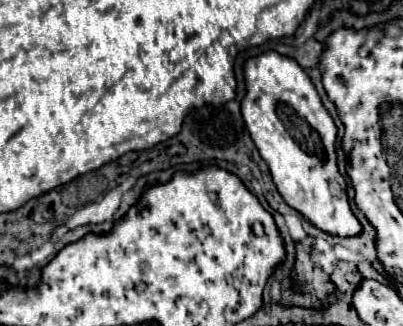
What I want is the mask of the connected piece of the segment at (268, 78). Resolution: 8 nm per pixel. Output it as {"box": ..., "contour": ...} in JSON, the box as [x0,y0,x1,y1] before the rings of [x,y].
{"box":[241,52,363,238],"contour":[[[265,52],[245,62],[245,82],[247,96],[241,102],[241,114],[283,200],[321,232],[341,238],[361,236],[363,226],[351,212],[345,178],[337,168],[337,126],[311,78],[295,60]]]}

